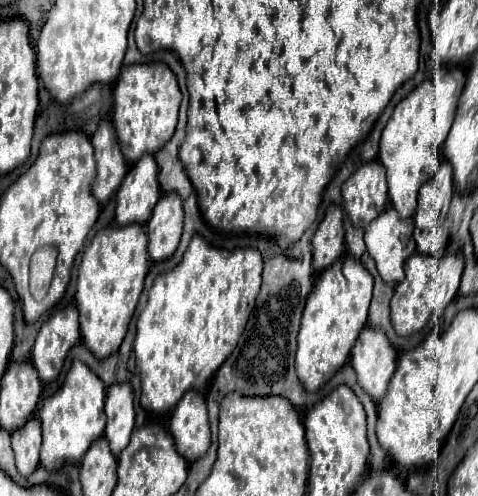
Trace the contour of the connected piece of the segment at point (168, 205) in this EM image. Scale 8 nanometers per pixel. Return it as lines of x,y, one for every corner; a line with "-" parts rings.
165,192
157,206
153,208
153,216
147,222
147,238
149,238
149,256
159,262
169,258
181,238
183,228
183,206
181,198
175,192

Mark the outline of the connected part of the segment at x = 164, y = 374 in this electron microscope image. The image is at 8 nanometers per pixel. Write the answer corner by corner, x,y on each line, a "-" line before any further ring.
195,234
181,262
167,274
155,278
149,290
149,302
137,320
135,356
141,374
141,406
153,412
173,410
185,390
205,390
221,362
233,352
237,338
243,334
245,322
255,306
255,298
261,288
263,258
255,248
219,250
211,246
203,236

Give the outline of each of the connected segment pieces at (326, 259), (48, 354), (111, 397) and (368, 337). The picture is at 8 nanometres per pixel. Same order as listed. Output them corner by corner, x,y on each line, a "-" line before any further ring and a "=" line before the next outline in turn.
331,204
321,220
313,240
313,268
321,272
331,266
345,250
345,230
343,230
343,208
=
75,306
59,310
41,326
33,346
33,364
43,382
53,382
59,376
67,352
79,338
79,312
=
115,382
109,386
105,400
107,428
105,438
109,440
111,452
119,456
119,452
129,444
129,436
135,426
135,394
129,382
=
369,324
361,330
351,352
351,366
357,372
359,386
379,402
397,368
397,352
383,330

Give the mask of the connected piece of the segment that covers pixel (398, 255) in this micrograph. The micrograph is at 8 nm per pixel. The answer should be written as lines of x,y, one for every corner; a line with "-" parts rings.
389,206
365,228
367,252
373,256
377,270
385,282
401,282
403,264
415,252
413,218
401,218

